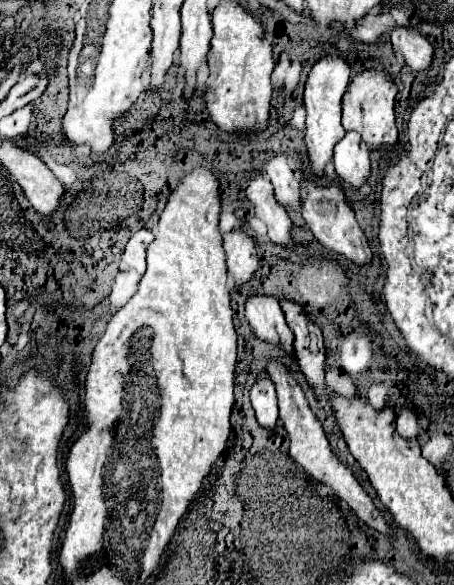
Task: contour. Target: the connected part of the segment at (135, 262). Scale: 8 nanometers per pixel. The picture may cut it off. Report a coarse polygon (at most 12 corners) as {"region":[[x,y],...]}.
{"region":[[136,231],[124,249],[122,269],[146,271],[154,235]]}

